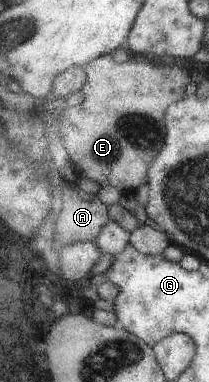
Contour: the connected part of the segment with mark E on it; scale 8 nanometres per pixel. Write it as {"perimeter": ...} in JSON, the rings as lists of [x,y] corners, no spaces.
{"perimeter":[[[110,53],[86,63],[84,68],[87,74],[87,83],[83,86],[84,102],[64,110],[64,116],[59,120],[60,134],[80,176],[91,178],[101,185],[112,185],[122,194],[128,192],[132,196],[138,186],[149,182],[149,168],[166,140],[165,112],[187,96],[184,90],[192,80],[190,72],[173,64],[153,64],[136,58],[118,63],[114,62]]]}

